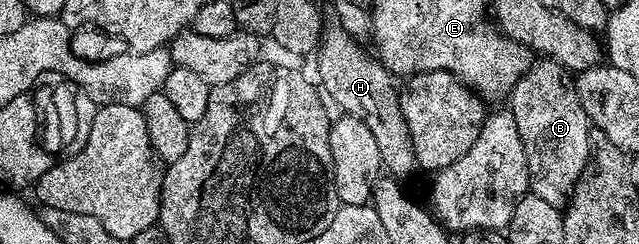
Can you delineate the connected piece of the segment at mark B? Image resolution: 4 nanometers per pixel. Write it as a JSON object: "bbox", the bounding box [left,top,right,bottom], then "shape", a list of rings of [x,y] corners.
{"bbox":[508,57,592,208],"shape":[[[542,57],[531,62],[528,70],[516,81],[508,96],[508,110],[516,117],[516,129],[520,133],[520,141],[524,141],[524,153],[528,157],[528,173],[530,174],[530,191],[536,197],[544,197],[548,205],[565,208],[576,181],[582,176],[592,150],[592,124],[584,113],[584,105],[578,96],[578,89],[571,72],[561,63],[549,57]]]}

